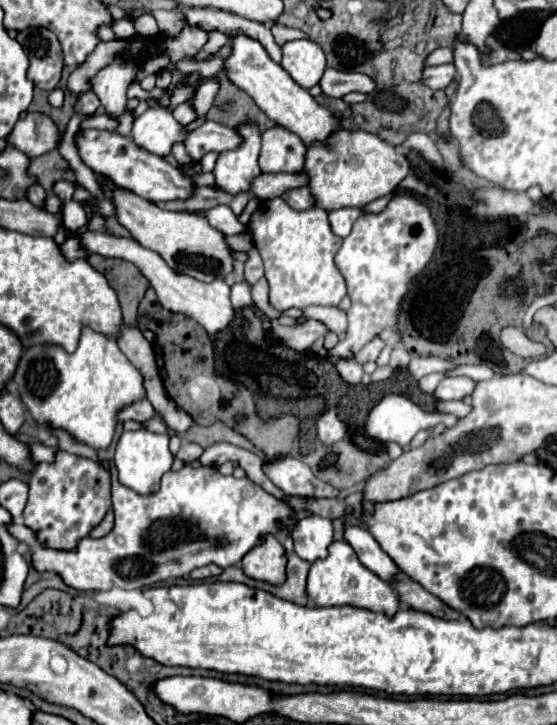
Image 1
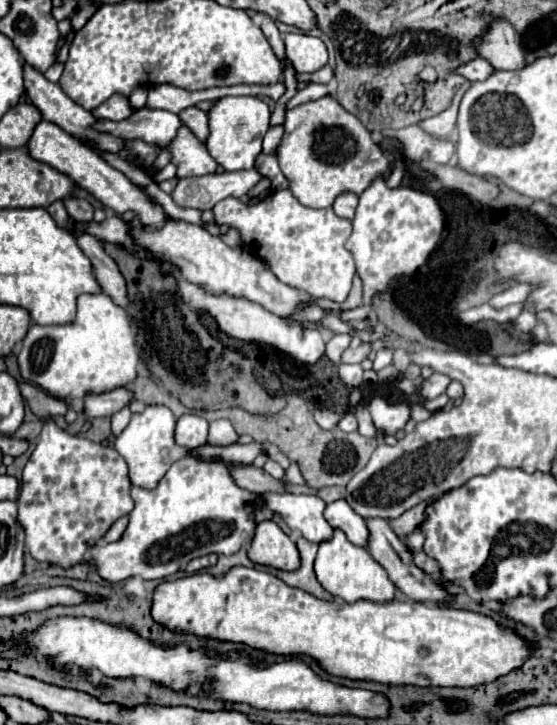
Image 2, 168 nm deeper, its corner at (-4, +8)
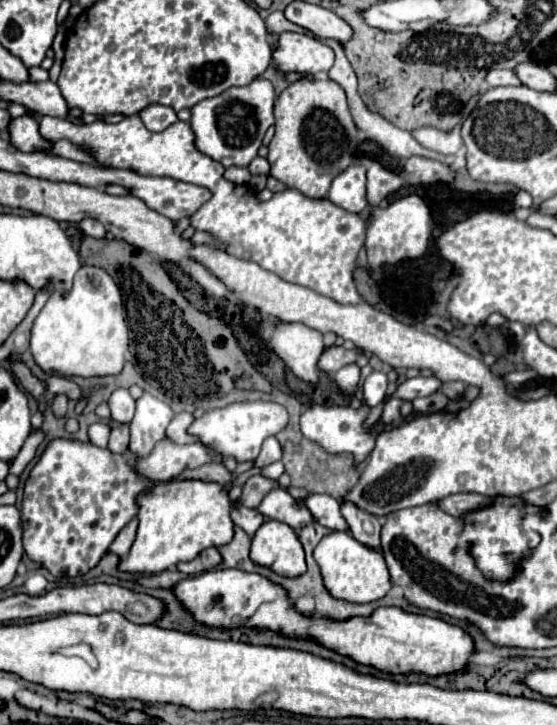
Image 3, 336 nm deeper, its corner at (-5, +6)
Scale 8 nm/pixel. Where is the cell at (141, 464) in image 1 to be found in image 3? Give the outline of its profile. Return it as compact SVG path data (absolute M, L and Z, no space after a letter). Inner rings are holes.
M143 393L141 399L137 399L135 417L129 423L131 427L131 441L129 451L137 459L145 459L153 447L165 439L165 429L173 419L173 411L167 403L155 399L149 393Z

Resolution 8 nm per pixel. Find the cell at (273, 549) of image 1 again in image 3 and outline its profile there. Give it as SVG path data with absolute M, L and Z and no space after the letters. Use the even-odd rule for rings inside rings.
M265 521L251 541L251 561L279 575L295 577L305 571L305 553L295 531L281 521Z

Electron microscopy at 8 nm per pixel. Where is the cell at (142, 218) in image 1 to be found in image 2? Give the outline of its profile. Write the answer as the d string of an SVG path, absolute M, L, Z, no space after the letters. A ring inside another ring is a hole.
M42 119L36 125L36 129L32 131L32 137L28 139L26 147L28 147L28 153L30 153L32 159L44 161L46 165L52 165L54 169L58 169L60 173L72 177L82 189L92 193L104 207L112 209L114 213L134 211L136 213L136 221L140 221L140 225L148 225L148 227L154 227L154 229L160 229L160 225L164 225L166 215L164 215L162 207L158 203L154 203L154 199L150 195L140 191L124 173L120 173L118 169L110 167L88 145L80 143L70 133L64 133L58 125L52 125L50 121Z

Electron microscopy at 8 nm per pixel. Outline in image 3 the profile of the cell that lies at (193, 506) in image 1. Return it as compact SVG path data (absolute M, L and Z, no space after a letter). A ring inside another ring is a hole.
M203 479L155 481L137 495L135 503L139 507L137 537L129 553L119 559L119 571L159 575L177 563L195 559L209 547L223 547L233 539L233 501L219 483Z

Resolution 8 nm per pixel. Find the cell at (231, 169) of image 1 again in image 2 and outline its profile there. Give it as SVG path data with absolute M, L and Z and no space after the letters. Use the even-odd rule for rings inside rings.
M222 97L208 111L208 127L210 135L206 139L206 149L218 161L218 165L222 165L224 169L252 169L256 155L262 151L262 137L270 127L268 103L260 97Z

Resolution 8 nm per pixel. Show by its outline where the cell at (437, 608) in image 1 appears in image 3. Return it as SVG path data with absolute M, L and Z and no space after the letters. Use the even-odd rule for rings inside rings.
M341 501L341 513L349 523L349 533L369 549L381 549L381 523L375 515L357 509L353 503Z

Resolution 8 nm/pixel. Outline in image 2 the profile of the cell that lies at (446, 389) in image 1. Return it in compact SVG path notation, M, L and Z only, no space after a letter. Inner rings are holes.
M432 373L422 385L420 385L420 395L424 399L436 399L438 395L442 395L446 391L446 387L450 385L450 377L442 375L442 373Z

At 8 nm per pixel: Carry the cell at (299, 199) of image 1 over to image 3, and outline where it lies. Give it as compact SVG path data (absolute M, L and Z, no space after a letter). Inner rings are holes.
M255 157L249 165L251 175L269 175L269 161L265 157Z

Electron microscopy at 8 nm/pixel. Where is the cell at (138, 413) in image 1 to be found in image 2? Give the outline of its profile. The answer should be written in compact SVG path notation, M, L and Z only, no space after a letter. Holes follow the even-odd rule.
M118 387L104 393L86 393L84 395L84 413L88 417L110 417L112 413L126 407L132 399L132 393Z

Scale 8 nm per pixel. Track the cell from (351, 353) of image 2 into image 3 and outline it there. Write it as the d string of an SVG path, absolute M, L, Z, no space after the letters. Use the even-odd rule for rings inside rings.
M329 347L323 351L321 359L319 359L319 369L325 371L325 373L335 373L339 371L341 367L349 365L349 363L355 363L359 359L363 351L359 349L353 349L353 351L347 351L345 347Z

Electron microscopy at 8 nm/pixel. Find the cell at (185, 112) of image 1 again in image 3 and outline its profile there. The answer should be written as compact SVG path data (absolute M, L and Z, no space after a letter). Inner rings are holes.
M151 103L149 107L141 109L139 117L143 119L143 123L149 131L163 131L165 127L179 121L177 113L171 107L165 107L165 105L159 105L159 103Z

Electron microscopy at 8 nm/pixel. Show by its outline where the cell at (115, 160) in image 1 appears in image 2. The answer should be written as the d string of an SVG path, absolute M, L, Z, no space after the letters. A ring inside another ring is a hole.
M24 63L24 89L26 89L26 95L30 97L32 105L42 113L42 119L46 121L52 121L56 123L60 129L64 129L66 133L78 137L80 141L92 141L96 147L104 149L104 151L112 151L112 153L118 153L122 147L124 147L124 141L120 137L114 137L114 135L108 135L108 133L96 133L92 129L94 125L94 117L90 111L86 111L84 107L76 105L60 87L58 83L52 83L48 81L42 73L36 73L36 69L32 69L32 65Z

